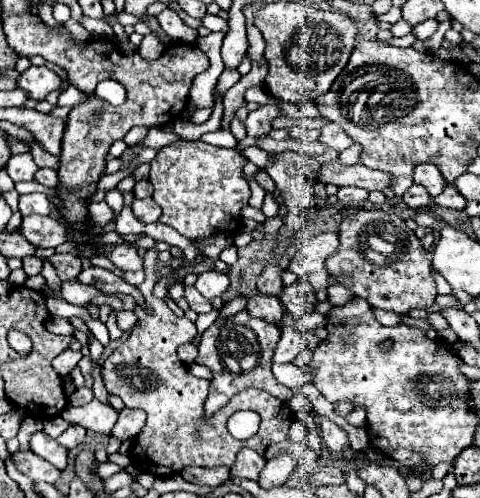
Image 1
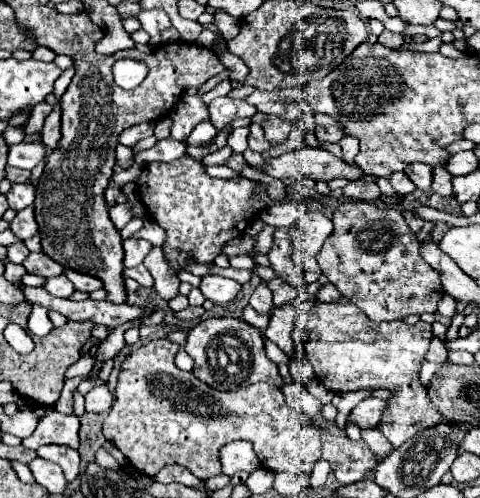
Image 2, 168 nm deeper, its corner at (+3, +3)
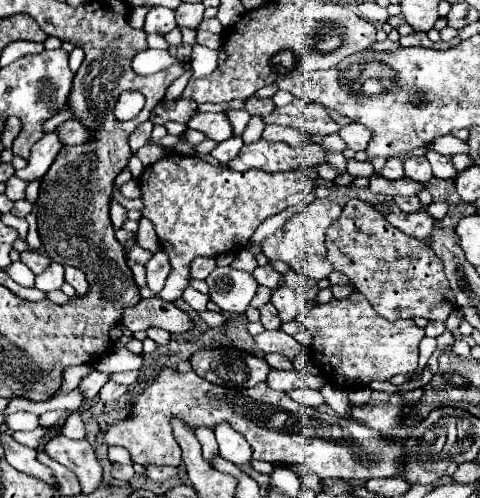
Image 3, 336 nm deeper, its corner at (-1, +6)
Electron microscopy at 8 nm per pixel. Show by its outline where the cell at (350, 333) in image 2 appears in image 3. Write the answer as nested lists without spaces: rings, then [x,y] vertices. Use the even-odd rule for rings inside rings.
[[[362,293],[326,305],[314,305],[302,319],[302,327],[312,333],[311,351],[320,363],[320,373],[338,385],[368,385],[372,381],[388,381],[392,375],[410,375],[418,369],[418,345],[424,329],[412,319],[386,321],[376,315]],[[334,357],[340,357],[334,359]],[[344,357],[344,359],[342,359]]]

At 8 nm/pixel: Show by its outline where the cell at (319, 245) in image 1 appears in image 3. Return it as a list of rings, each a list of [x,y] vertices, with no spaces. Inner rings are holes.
[[[330,199],[312,201],[300,213],[296,213],[292,219],[288,219],[284,223],[284,227],[280,227],[274,235],[270,235],[268,239],[262,241],[264,255],[270,261],[272,259],[284,261],[288,267],[296,269],[298,273],[302,273],[314,281],[328,277],[328,273],[332,273],[332,263],[326,259],[324,235],[326,235],[326,229],[332,225],[332,221],[340,215],[340,211],[342,211],[342,207],[336,201],[330,201]]]

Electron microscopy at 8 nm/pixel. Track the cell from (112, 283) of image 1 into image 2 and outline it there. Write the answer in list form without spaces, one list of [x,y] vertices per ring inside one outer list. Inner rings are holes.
[[[66,268],[64,270],[64,274],[68,276],[68,280],[74,284],[74,288],[76,290],[80,290],[80,292],[94,292],[94,290],[98,290],[98,288],[102,288],[102,282],[98,280],[98,278],[94,278],[94,276],[88,276],[88,274],[80,274],[80,272],[76,272],[76,270],[70,270],[70,268]]]

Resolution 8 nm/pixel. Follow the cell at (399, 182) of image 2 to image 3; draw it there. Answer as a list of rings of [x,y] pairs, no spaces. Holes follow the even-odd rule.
[[[388,159],[386,161],[386,165],[384,165],[384,169],[380,171],[380,175],[382,177],[386,177],[386,179],[402,179],[404,177],[404,169],[402,169],[402,159]]]

